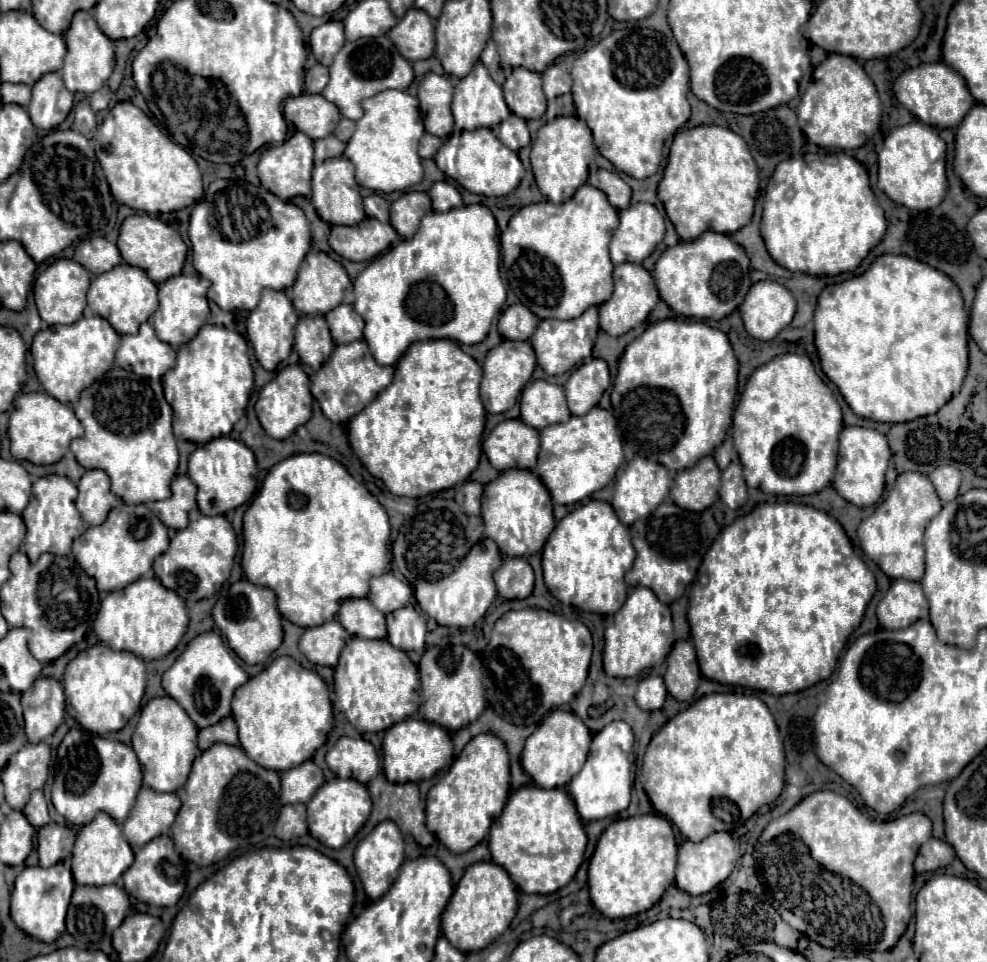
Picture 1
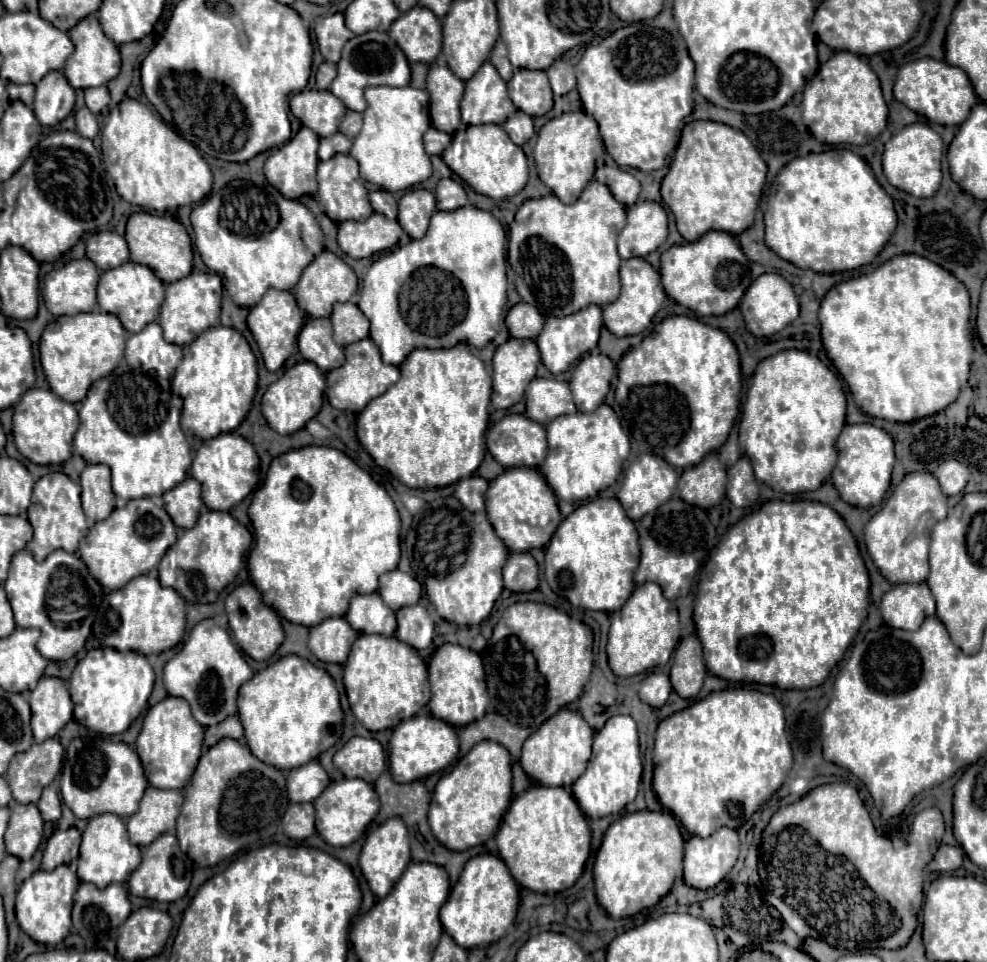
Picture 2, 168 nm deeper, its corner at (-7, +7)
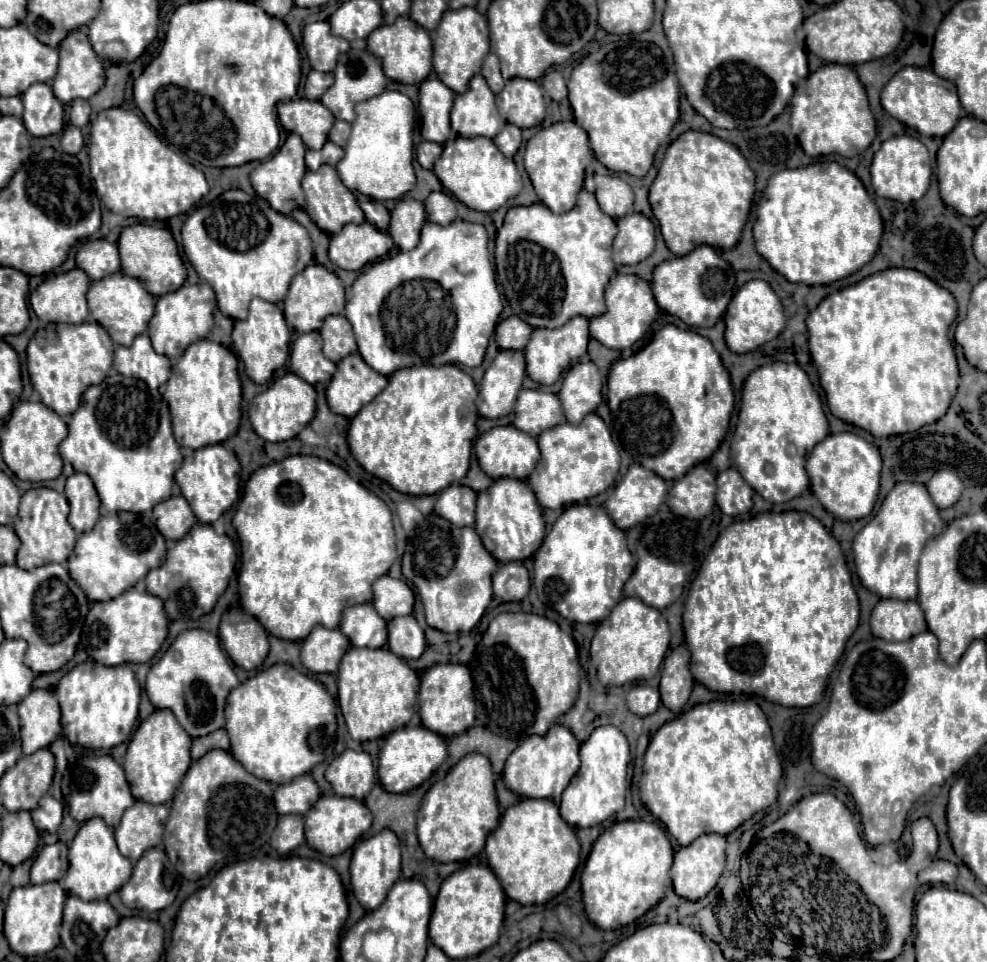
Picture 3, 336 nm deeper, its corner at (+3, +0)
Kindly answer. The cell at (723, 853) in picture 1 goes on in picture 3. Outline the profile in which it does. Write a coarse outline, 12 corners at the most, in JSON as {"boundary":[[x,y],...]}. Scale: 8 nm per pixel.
{"boundary":[[726,839],[680,847],[670,871],[676,895],[706,897],[726,863]]}

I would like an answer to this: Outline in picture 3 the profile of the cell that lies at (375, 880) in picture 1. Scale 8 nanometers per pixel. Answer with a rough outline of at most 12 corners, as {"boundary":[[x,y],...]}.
{"boundary":[[394,831],[358,841],[352,891],[366,911],[400,879]]}

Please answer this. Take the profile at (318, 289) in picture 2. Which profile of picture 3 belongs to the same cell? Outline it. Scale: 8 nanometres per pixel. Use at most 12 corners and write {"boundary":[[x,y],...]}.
{"boundary":[[312,263],[292,279],[284,317],[298,333],[344,313],[338,275]]}

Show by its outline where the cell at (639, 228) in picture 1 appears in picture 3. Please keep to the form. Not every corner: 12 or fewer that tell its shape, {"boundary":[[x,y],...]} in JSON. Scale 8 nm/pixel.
{"boundary":[[642,213],[618,221],[616,265],[654,251],[654,223]]}

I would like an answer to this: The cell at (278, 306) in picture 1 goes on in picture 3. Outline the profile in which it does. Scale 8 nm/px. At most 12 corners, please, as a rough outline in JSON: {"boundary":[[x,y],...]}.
{"boundary":[[252,299],[234,321],[234,349],[256,383],[288,359],[290,327],[282,309]]}

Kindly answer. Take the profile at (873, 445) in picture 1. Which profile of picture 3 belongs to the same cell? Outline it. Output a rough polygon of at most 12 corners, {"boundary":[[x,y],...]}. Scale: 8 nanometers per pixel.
{"boundary":[[856,433],[828,435],[806,467],[828,513],[872,513],[880,451]]}

